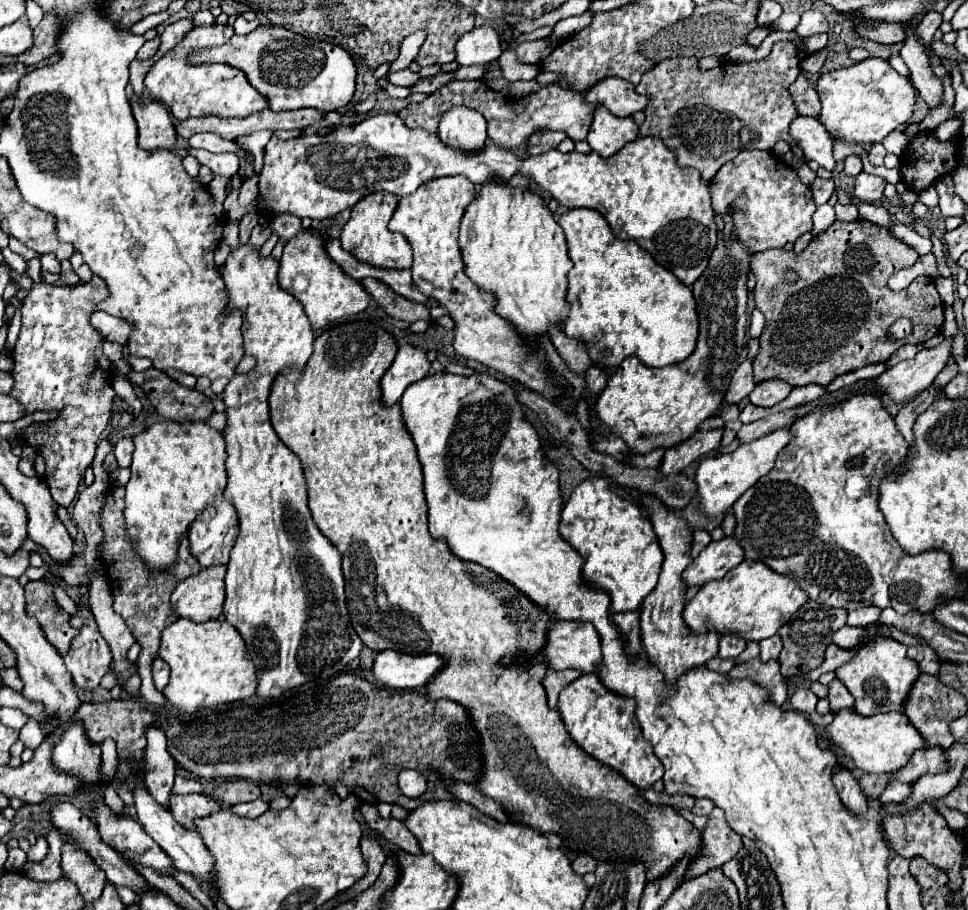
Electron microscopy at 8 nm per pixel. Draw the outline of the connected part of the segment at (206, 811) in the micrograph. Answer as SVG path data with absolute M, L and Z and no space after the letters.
M172 793L168 809L172 811L174 819L182 827L194 831L196 829L194 827L194 819L196 817L208 817L208 815L220 811L222 807L220 807L220 803L216 799L206 799L204 793L190 793L190 795Z

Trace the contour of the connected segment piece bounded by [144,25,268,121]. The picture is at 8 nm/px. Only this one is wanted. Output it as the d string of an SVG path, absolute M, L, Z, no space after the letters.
M230 25L194 27L184 37L184 41L180 41L172 51L168 51L162 59L158 59L148 71L144 83L150 97L162 103L178 121L188 117L204 117L204 115L218 115L224 119L248 117L264 109L268 105L266 99L248 83L246 75L240 69L234 69L226 63L204 63L204 65L190 63L190 55L194 51L224 45L232 35L234 35L234 29Z

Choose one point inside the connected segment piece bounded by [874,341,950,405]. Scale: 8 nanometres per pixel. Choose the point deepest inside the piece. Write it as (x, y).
(909, 378)

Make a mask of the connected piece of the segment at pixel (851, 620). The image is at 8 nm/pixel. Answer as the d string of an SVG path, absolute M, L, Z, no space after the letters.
M862 607L862 609L856 609L856 611L850 611L848 613L848 625L870 625L870 623L876 623L880 617L880 609L878 607Z

